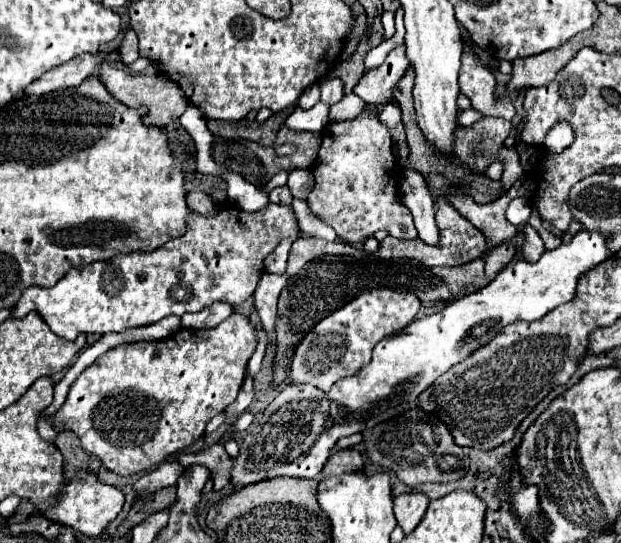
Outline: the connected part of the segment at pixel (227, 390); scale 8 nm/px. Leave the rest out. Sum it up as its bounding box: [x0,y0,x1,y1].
[50,312,258,476]

